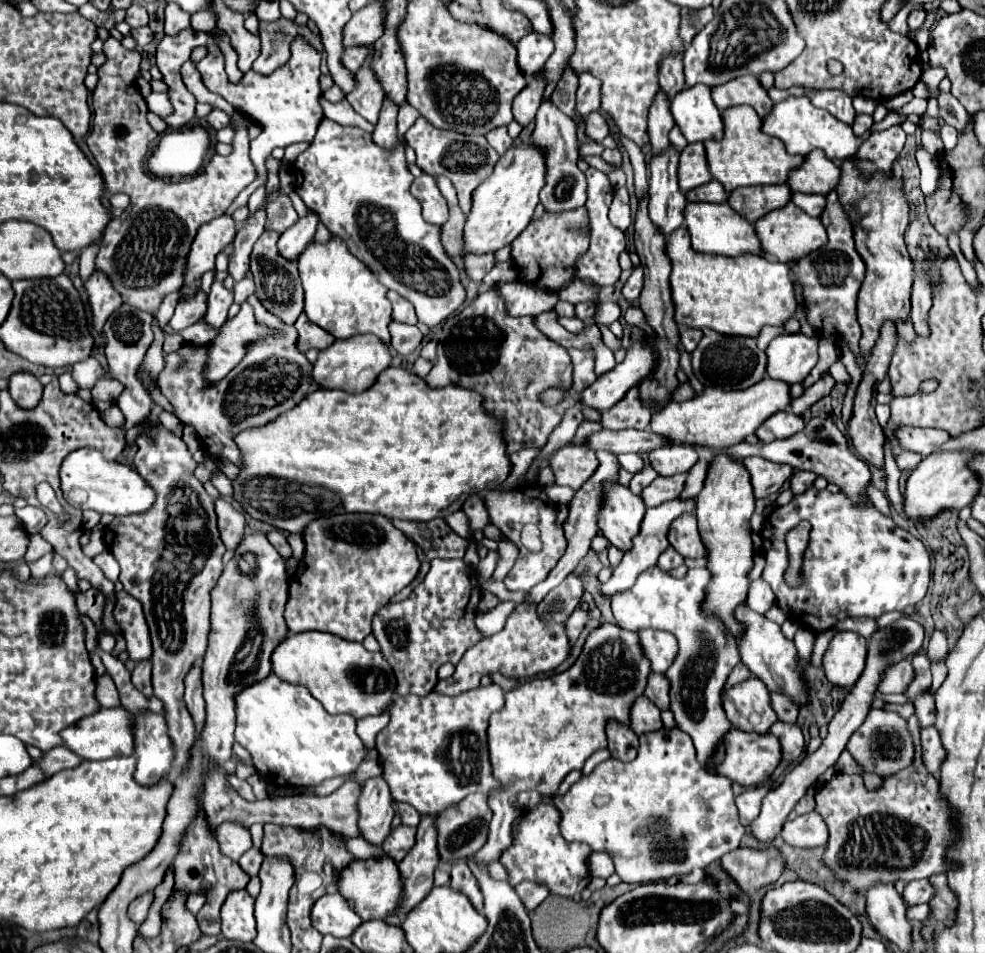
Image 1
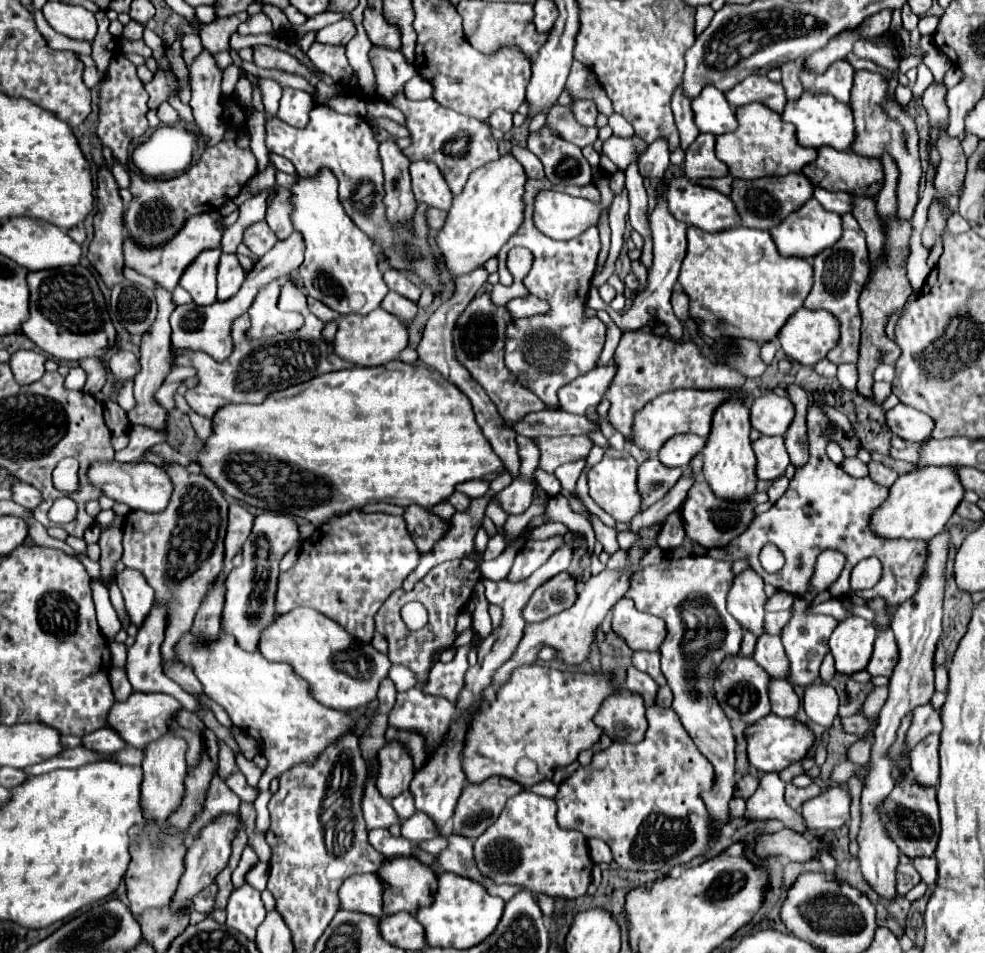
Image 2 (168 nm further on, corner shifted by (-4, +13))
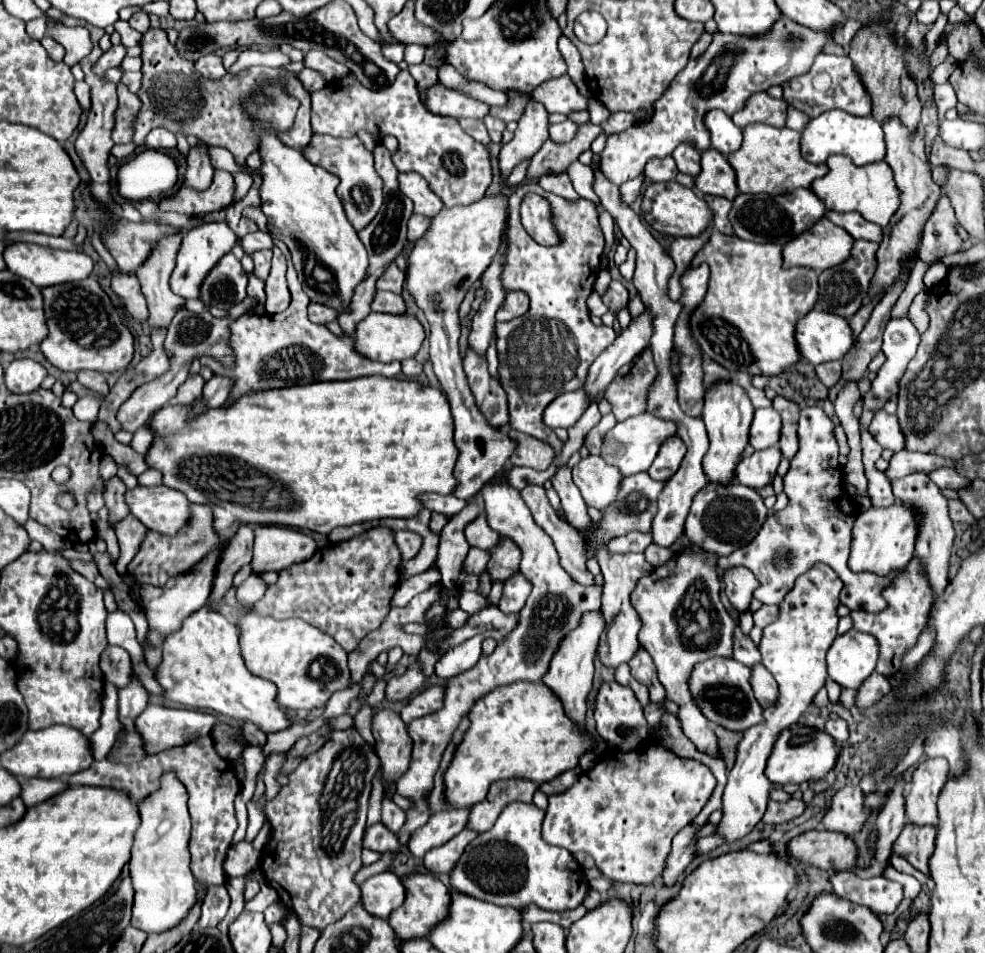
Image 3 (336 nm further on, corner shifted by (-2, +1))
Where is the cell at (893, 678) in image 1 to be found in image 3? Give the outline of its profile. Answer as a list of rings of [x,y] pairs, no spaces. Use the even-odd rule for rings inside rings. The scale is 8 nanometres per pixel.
[[[872,672],[864,684],[860,686],[860,692],[856,696],[856,706],[858,708],[868,708],[872,704],[876,704],[884,694],[890,692],[890,684],[888,680],[880,674],[880,672]]]

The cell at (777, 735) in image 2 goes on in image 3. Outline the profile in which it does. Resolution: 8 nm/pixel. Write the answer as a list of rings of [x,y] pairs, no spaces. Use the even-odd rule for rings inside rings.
[[[792,724],[788,728],[784,728],[778,736],[778,740],[774,742],[772,754],[766,762],[766,778],[772,784],[802,784],[806,780],[816,780],[822,778],[836,762],[836,750],[834,750],[834,740],[832,736],[828,736],[826,732],[820,732],[816,728],[810,726],[802,726],[802,724]]]

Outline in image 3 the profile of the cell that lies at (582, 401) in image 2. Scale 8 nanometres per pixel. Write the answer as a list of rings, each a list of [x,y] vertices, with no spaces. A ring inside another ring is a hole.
[[[574,390],[568,394],[560,394],[548,408],[544,410],[544,424],[552,428],[570,428],[590,406],[590,396],[584,390]]]

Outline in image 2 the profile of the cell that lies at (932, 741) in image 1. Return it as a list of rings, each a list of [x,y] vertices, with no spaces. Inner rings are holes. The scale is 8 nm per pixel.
[[[932,734],[912,750],[912,778],[916,784],[922,784],[924,788],[938,786],[938,776],[940,776],[938,746],[940,746],[940,736]]]

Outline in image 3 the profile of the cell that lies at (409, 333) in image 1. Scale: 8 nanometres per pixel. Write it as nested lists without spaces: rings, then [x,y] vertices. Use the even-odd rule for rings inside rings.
[[[376,292],[376,298],[372,302],[372,312],[382,312],[382,314],[406,314],[406,304],[400,294],[392,292]]]

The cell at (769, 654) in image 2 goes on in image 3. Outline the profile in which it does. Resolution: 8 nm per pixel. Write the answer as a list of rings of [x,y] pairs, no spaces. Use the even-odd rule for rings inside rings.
[[[736,628],[736,640],[734,640],[734,658],[746,666],[756,666],[760,664],[760,650],[756,644]]]

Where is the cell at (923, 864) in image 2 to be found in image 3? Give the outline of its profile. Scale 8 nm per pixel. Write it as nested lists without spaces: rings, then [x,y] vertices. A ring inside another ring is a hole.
[[[892,854],[892,856],[890,856],[890,864],[892,864],[898,872],[904,872],[904,874],[914,876],[914,878],[916,878],[916,880],[920,880],[922,884],[928,884],[928,880],[930,880],[928,876],[924,876],[920,870],[916,870],[914,866],[910,866],[904,858],[900,858],[900,856],[896,856],[896,854]]]

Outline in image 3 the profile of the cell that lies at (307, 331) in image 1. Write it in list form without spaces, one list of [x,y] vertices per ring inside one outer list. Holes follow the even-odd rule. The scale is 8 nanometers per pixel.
[[[310,304],[308,318],[316,324],[328,324],[328,322],[334,322],[338,318],[338,312],[332,312],[332,308],[324,308],[322,304]]]

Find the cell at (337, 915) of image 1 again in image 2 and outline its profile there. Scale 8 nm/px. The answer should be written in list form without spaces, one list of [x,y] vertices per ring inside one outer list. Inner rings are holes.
[[[376,872],[354,874],[340,888],[340,908],[382,916],[384,884]]]

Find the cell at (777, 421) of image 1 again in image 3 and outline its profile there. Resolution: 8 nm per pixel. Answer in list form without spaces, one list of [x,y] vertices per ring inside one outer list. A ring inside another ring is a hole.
[[[758,408],[754,412],[754,420],[750,426],[750,444],[756,450],[770,448],[778,444],[780,430],[782,430],[780,414],[774,408]]]

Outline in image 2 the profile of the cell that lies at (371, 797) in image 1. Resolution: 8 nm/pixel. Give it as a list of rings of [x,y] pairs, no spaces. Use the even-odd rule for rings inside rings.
[[[388,742],[380,752],[378,752],[378,764],[380,764],[380,774],[376,780],[376,786],[384,798],[394,798],[400,792],[408,790],[410,780],[414,776],[414,766],[412,766],[412,756],[410,752],[398,744],[398,742]]]

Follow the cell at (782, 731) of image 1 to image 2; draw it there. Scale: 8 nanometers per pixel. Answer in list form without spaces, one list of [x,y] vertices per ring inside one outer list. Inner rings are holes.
[[[772,678],[770,688],[768,688],[768,696],[770,696],[770,704],[772,704],[772,714],[784,716],[784,718],[796,716],[800,702],[798,702],[794,688],[786,680]]]

